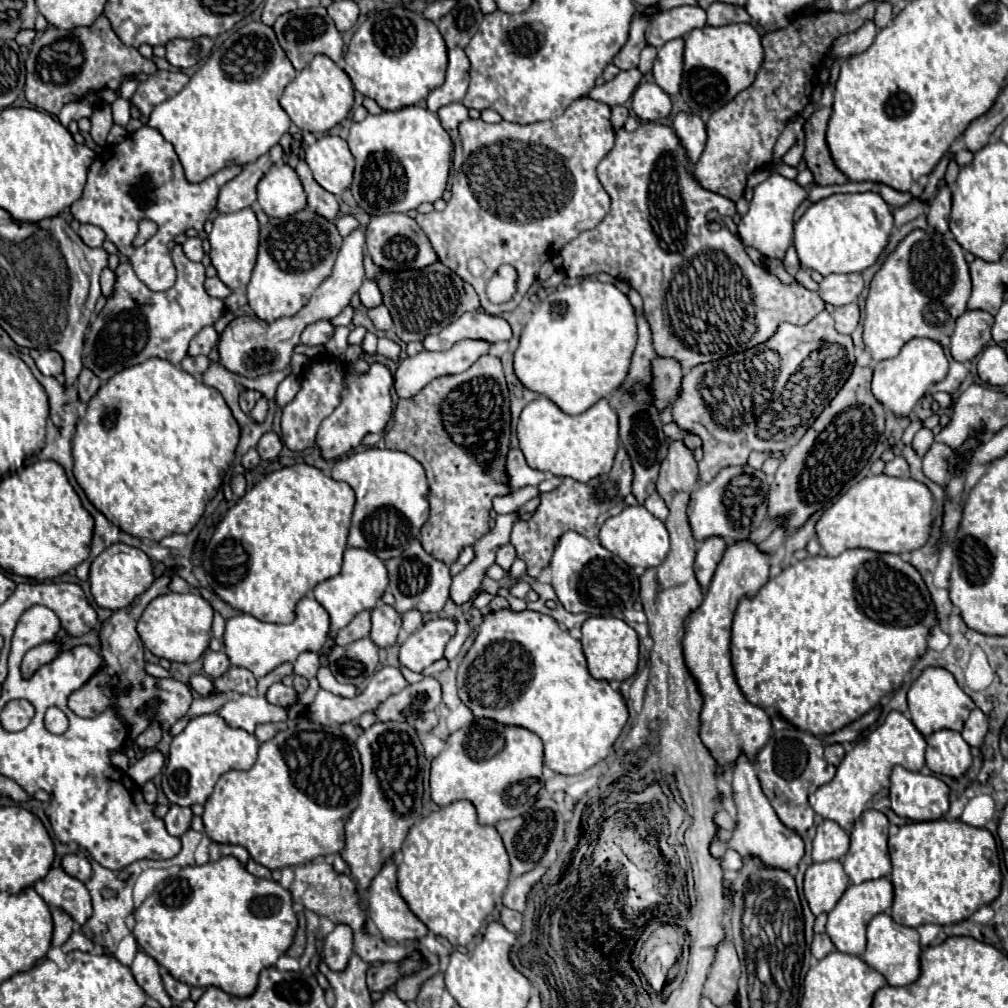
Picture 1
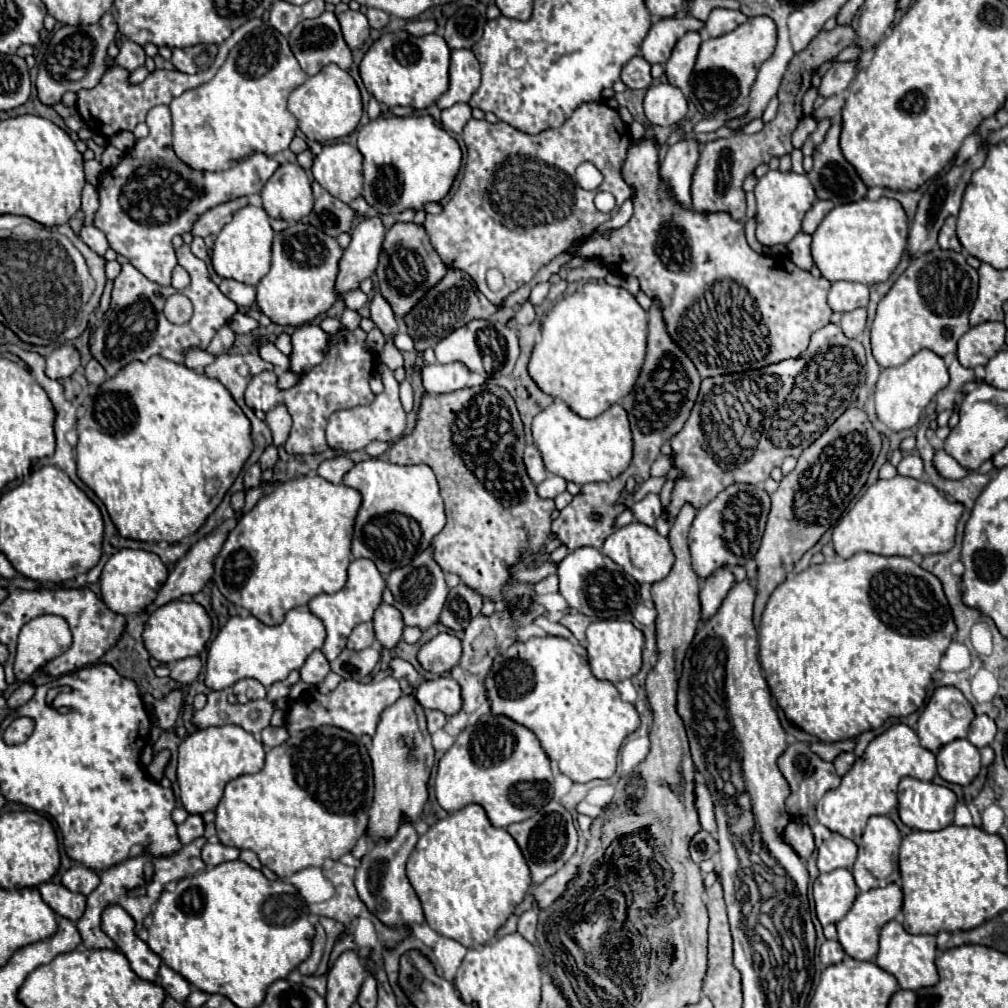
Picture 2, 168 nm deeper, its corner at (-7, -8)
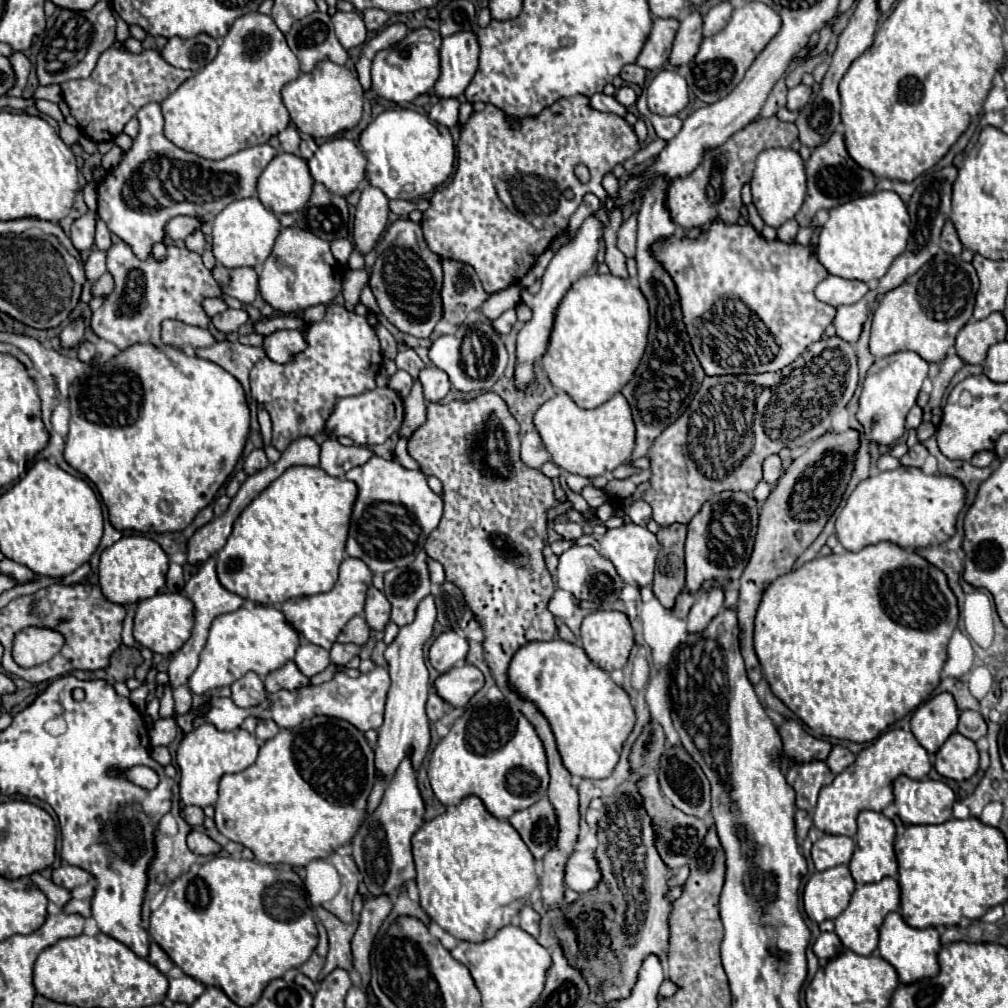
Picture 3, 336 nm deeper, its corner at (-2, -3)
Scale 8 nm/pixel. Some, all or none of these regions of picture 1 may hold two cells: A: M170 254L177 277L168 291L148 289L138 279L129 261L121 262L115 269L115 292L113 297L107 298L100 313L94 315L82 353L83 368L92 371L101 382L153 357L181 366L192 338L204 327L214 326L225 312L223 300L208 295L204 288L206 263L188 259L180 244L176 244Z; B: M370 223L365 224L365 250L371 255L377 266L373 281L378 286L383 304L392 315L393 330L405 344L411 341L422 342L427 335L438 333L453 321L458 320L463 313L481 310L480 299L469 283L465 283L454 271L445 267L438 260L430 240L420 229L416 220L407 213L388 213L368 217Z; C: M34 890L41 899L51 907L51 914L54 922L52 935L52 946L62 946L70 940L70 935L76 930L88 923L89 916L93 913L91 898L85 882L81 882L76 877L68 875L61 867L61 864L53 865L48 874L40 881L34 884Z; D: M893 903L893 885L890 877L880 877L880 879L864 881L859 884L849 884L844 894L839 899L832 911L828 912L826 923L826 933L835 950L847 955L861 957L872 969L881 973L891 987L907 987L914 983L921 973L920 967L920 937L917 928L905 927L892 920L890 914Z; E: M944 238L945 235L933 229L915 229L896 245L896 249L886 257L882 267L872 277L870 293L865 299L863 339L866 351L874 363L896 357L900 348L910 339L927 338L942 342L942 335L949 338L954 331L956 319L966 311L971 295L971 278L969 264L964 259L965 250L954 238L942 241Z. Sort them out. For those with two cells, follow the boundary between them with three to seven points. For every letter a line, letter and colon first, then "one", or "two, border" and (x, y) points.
A: one
B: two, border (438, 261), (436, 260), (422, 268), (409, 268), (406, 270), (377, 268)
C: two, border (51, 908), (60, 907), (73, 920), (76, 927)
D: two, border (888, 912), (876, 914), (867, 923), (866, 943), (861, 956)
E: one

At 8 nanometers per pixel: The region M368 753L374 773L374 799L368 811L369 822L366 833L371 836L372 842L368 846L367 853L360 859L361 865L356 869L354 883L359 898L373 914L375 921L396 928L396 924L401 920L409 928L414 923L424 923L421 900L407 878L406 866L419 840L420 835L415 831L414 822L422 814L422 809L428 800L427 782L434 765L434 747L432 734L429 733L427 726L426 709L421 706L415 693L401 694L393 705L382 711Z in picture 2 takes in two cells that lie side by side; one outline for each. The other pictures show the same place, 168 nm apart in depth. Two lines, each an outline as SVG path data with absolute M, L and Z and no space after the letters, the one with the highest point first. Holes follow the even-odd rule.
M415 693L401 694L393 705L382 711L368 753L374 773L374 799L368 811L366 833L375 842L395 835L404 818L415 822L428 800L427 782L434 765L434 747L427 726L426 709Z
M404 818L399 824L395 835L391 838L378 839L370 842L368 851L361 857L355 874L355 887L359 898L365 903L367 910L375 917L375 921L382 922L391 928L401 920L407 928L414 923L424 923L424 911L421 900L407 878L406 866L419 840L415 824Z

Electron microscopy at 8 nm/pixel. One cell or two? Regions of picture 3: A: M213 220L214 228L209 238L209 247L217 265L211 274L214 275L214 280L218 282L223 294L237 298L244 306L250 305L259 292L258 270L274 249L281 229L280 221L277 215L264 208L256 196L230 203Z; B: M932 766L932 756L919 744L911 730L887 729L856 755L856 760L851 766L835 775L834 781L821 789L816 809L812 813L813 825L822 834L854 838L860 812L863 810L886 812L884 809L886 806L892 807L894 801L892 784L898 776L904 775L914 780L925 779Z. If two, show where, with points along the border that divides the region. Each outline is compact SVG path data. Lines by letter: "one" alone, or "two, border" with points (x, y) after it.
A: two, border (217, 263), (230, 268), (247, 266), (257, 270)
B: one

